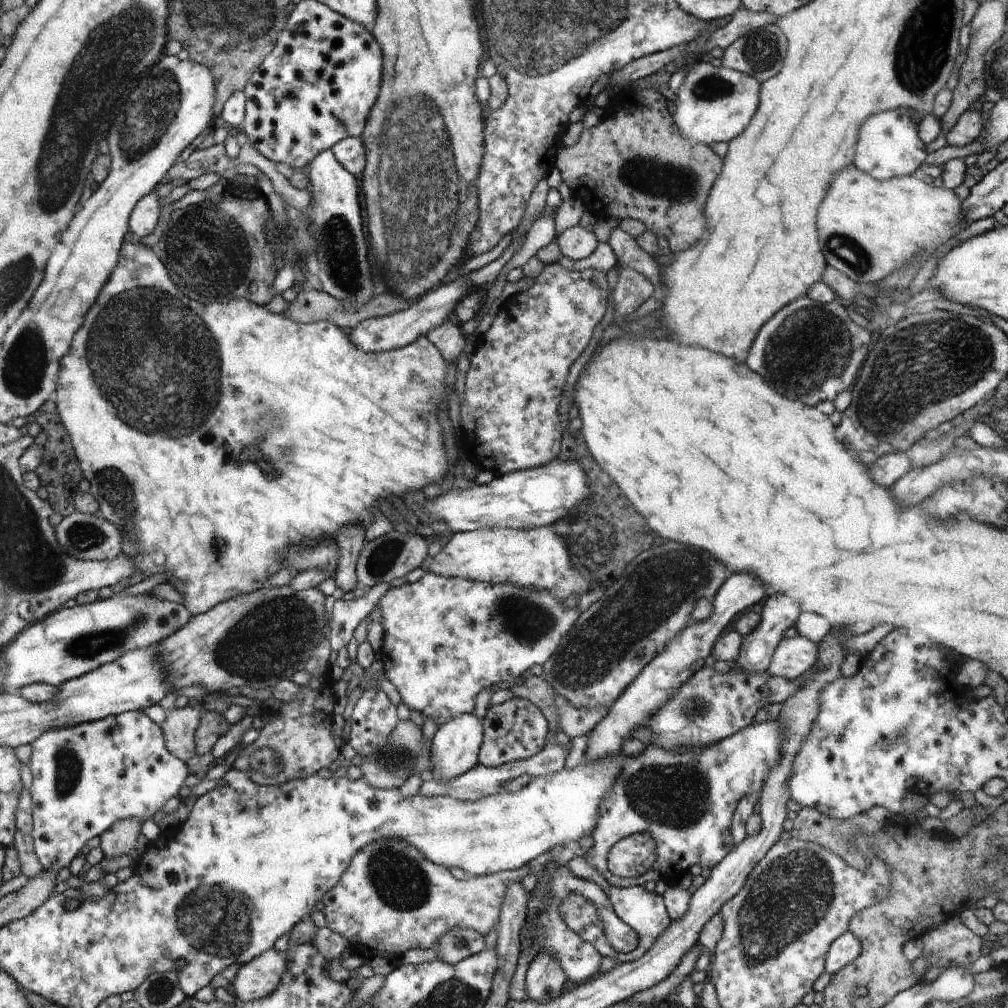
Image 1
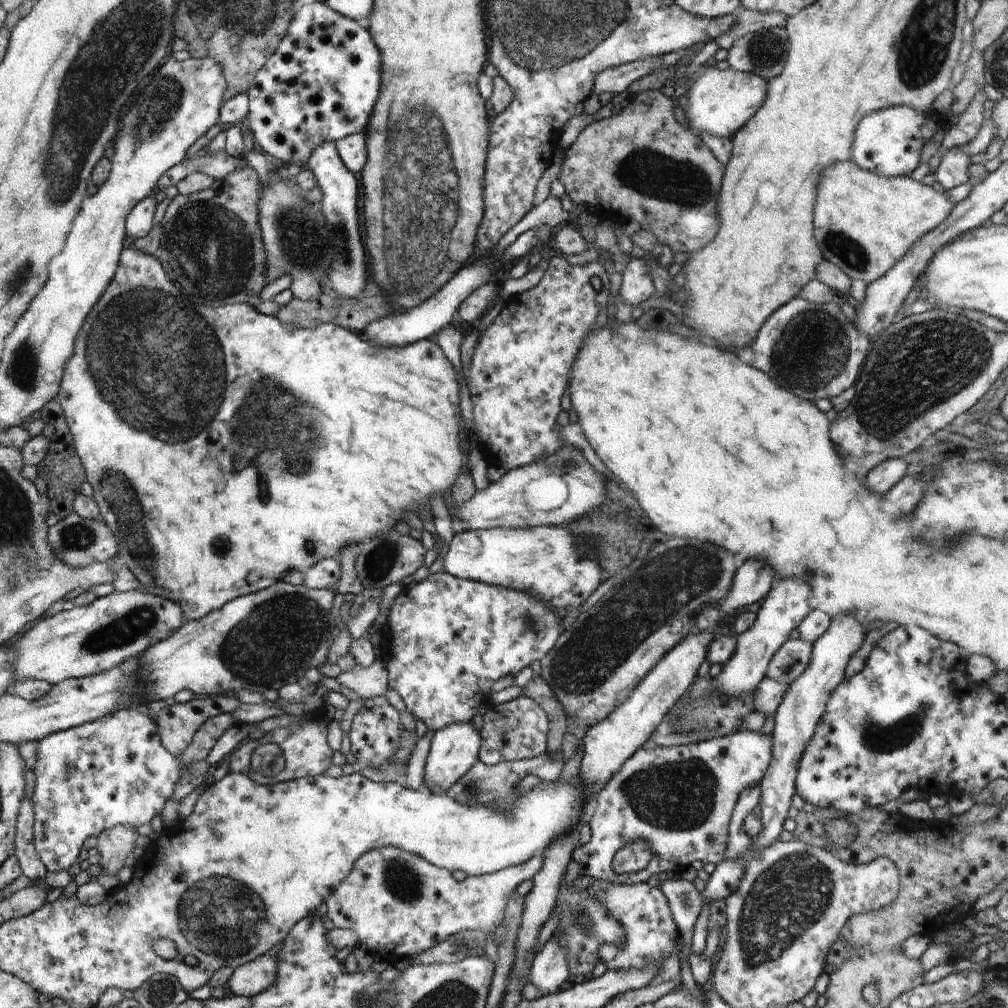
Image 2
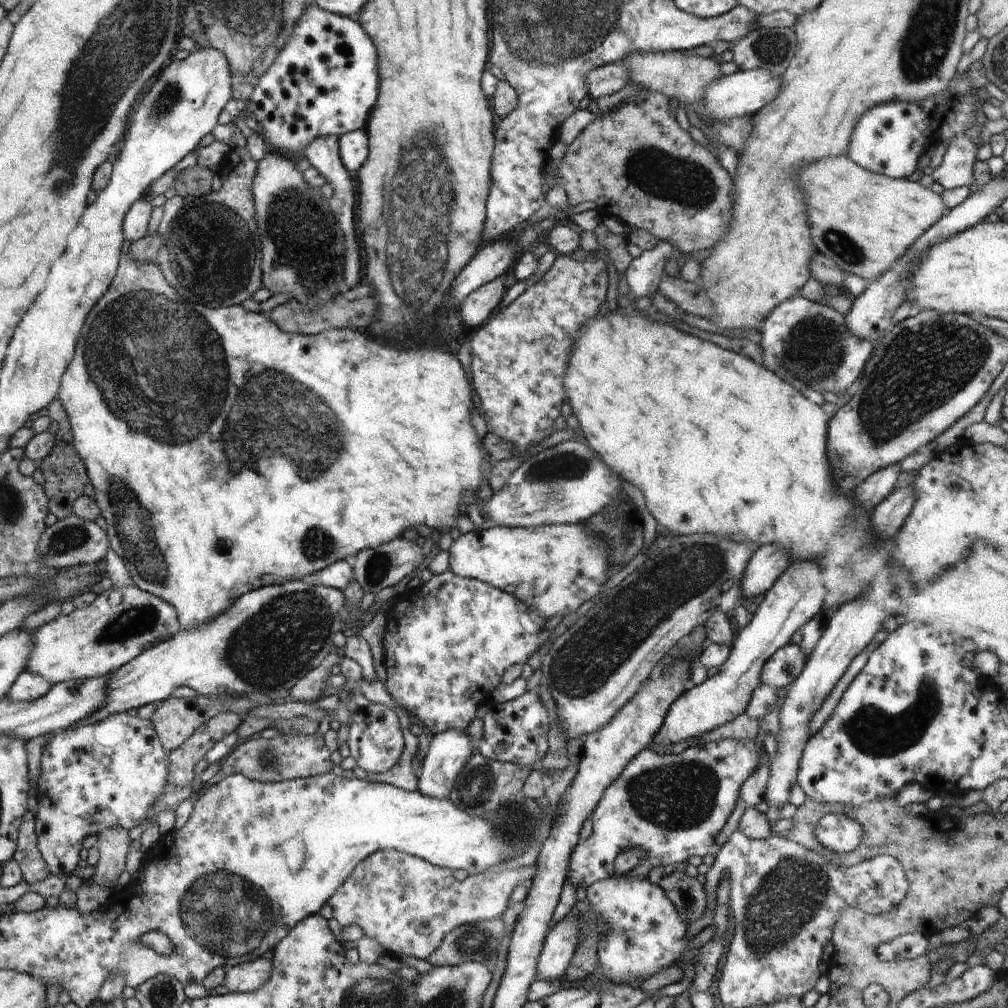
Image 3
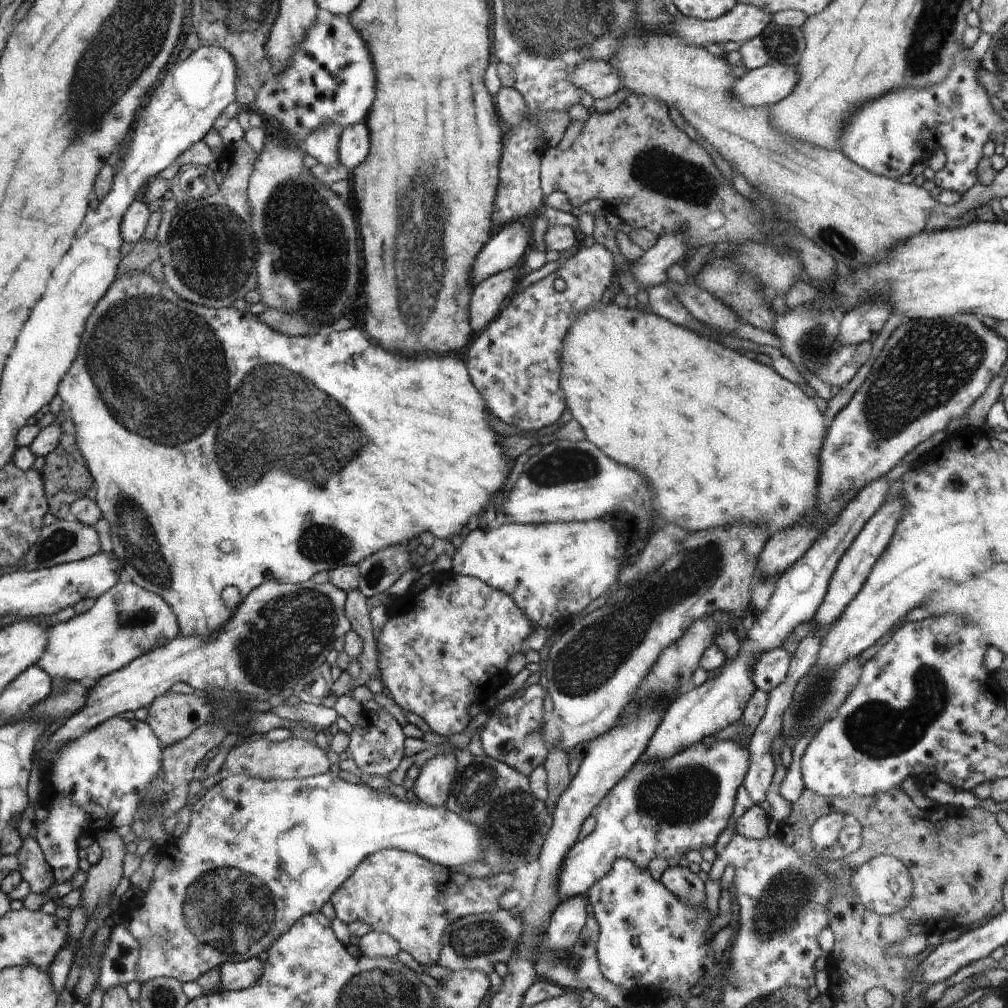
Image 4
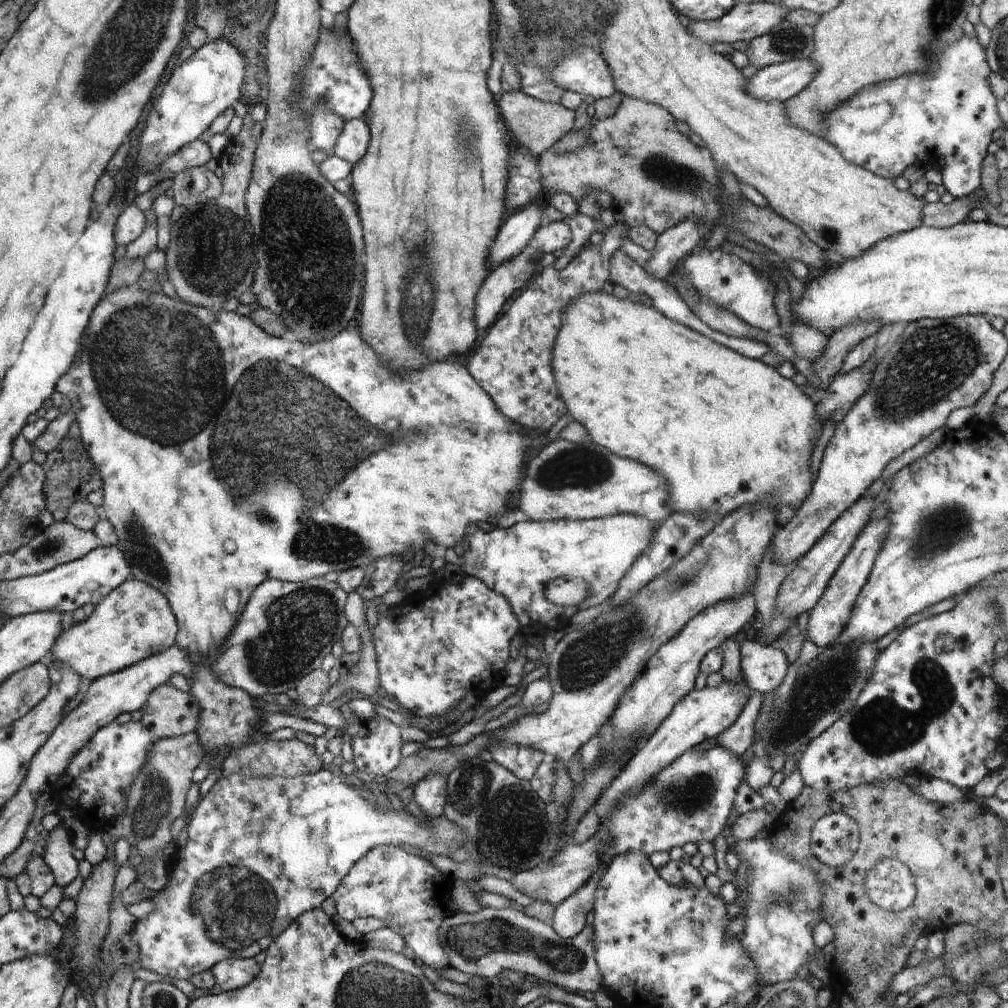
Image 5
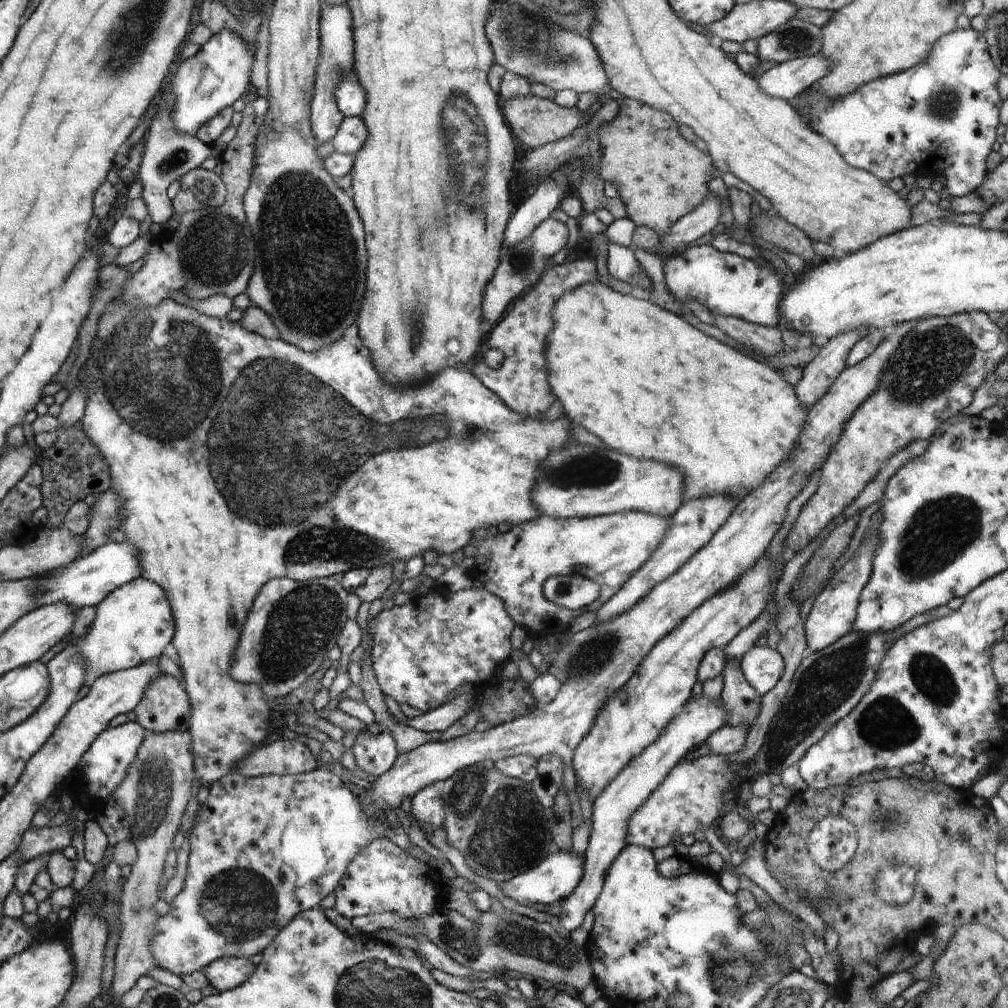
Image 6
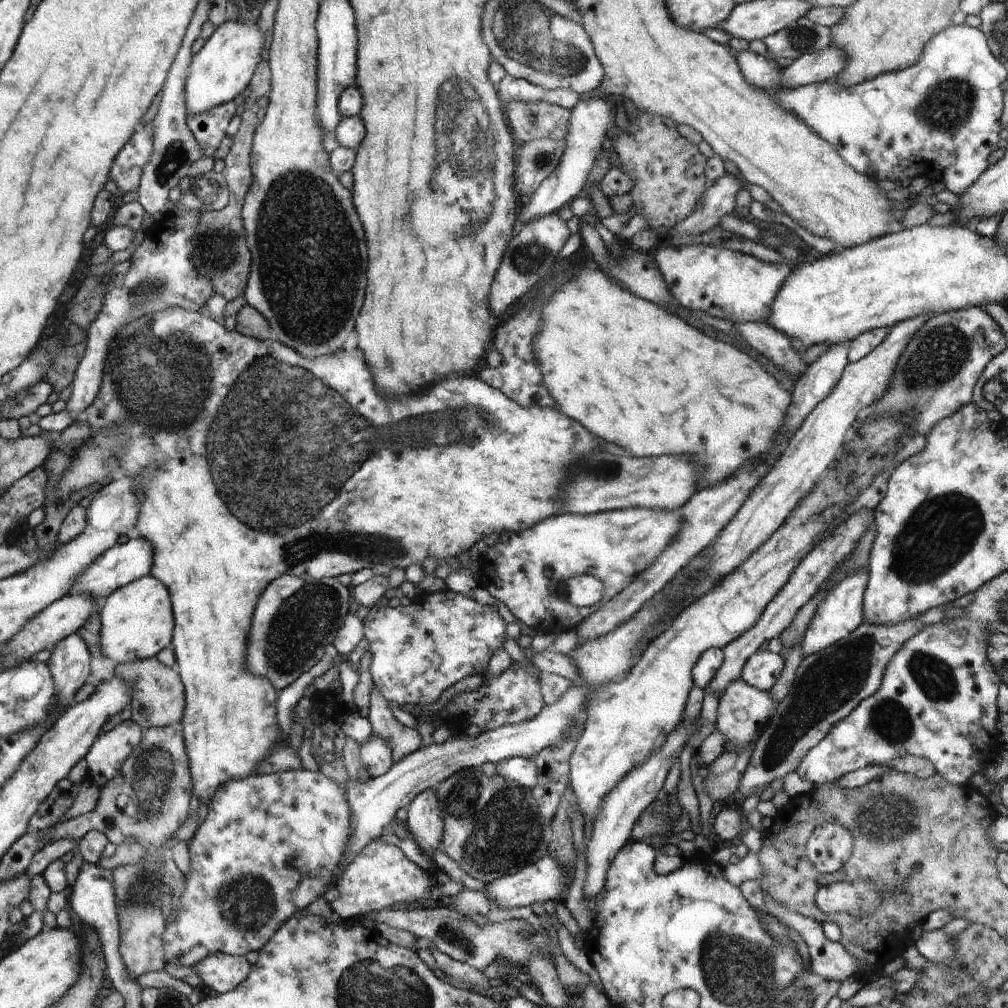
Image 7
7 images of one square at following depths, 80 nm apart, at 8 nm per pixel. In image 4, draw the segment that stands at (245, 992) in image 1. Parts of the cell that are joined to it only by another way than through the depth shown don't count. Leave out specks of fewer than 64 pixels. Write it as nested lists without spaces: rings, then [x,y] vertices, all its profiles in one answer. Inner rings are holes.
[[[258,957],[219,966],[221,988],[224,991],[239,991],[258,983],[263,976],[263,962]]]

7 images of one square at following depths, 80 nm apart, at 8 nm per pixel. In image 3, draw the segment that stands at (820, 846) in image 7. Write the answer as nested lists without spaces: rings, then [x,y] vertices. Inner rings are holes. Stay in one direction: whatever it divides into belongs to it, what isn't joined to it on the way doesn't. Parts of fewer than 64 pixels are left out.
[[[830,813],[817,822],[815,837],[828,852],[843,855],[852,852],[860,844],[863,828],[848,813]]]

